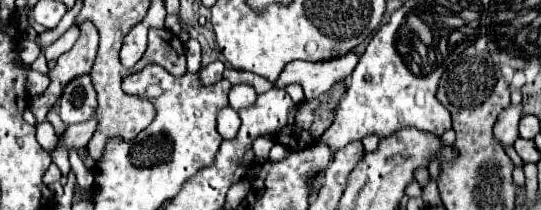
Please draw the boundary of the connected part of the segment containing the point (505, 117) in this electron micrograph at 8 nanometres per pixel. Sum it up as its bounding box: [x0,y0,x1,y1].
[494,106,522,148]

